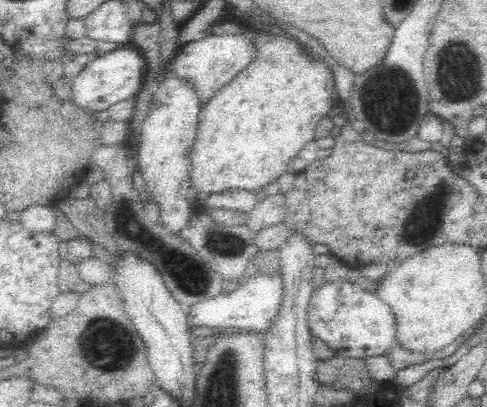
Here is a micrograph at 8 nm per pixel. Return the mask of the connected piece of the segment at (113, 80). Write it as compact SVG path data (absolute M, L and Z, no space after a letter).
M133 45L117 48L88 61L83 70L71 80L71 101L85 113L107 110L113 104L137 96L146 72L145 58Z

